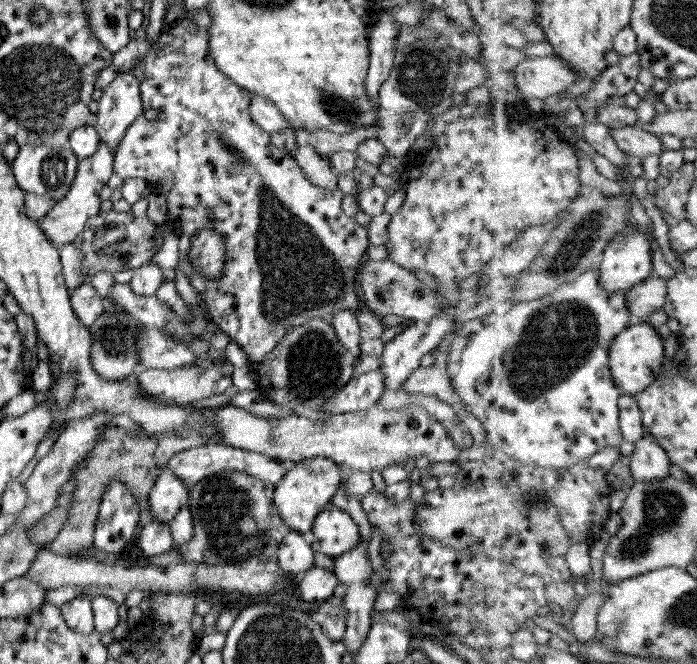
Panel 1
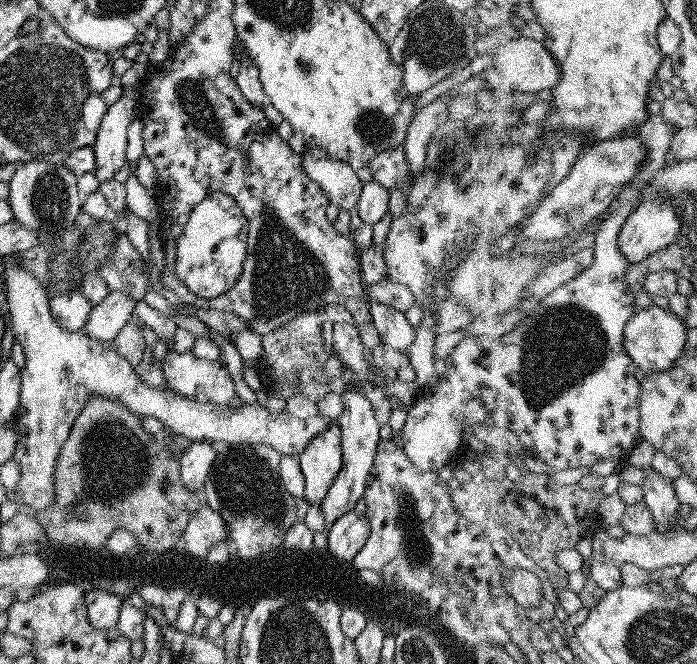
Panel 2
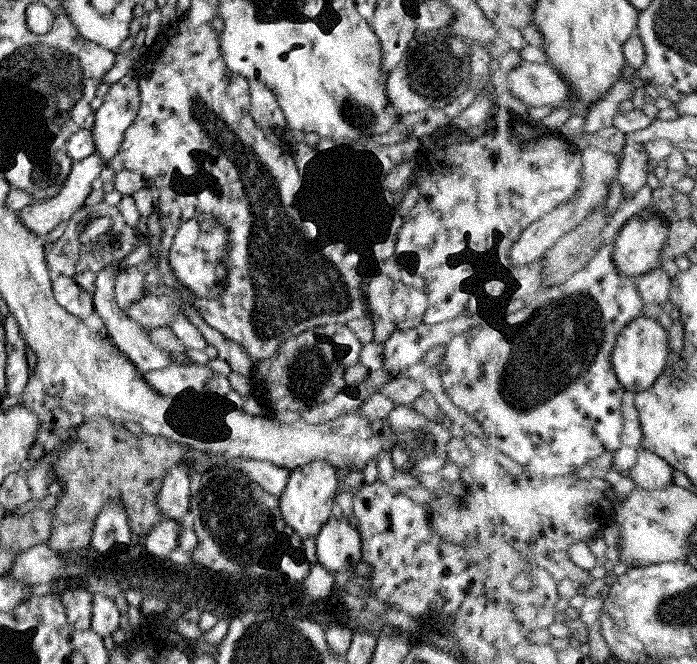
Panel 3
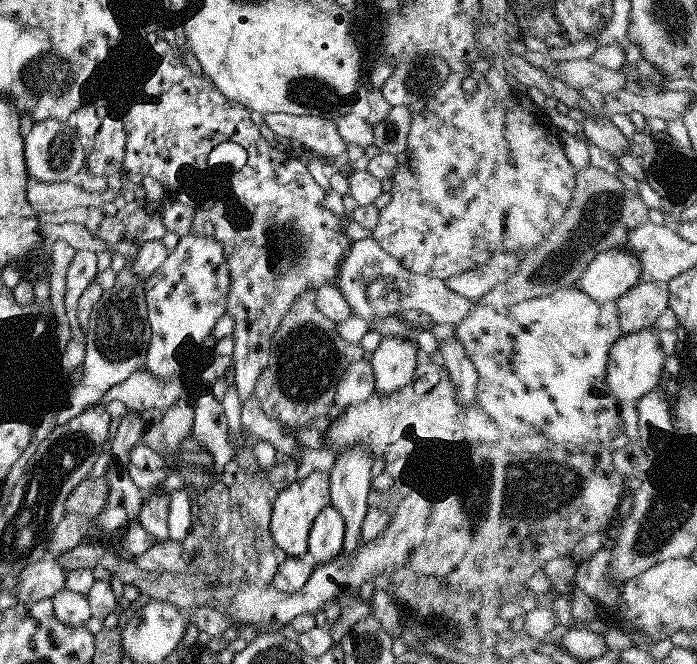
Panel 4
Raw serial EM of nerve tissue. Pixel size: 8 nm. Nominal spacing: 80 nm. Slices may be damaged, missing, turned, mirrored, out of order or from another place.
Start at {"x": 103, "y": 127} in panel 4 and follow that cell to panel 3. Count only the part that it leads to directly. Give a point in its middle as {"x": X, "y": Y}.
{"x": 43, "y": 217}

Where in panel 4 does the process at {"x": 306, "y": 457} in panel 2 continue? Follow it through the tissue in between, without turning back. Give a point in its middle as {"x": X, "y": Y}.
{"x": 294, "y": 511}

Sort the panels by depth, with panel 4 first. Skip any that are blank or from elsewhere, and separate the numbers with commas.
4, 1, 3, 2

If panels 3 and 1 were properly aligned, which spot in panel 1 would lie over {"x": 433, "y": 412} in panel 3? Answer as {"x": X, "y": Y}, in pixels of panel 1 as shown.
{"x": 439, "y": 408}

